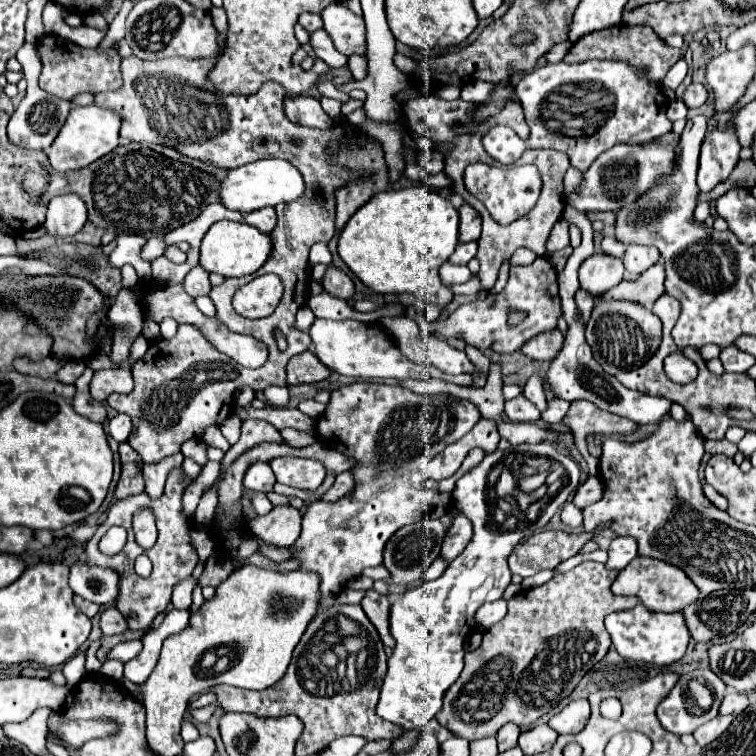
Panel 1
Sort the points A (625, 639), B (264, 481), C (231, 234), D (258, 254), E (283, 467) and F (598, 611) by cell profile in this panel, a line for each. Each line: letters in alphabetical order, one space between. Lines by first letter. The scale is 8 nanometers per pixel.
A
B
C D
E
F

